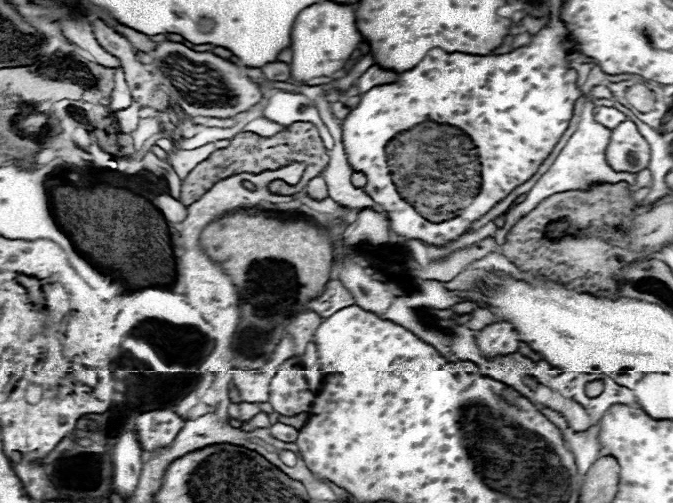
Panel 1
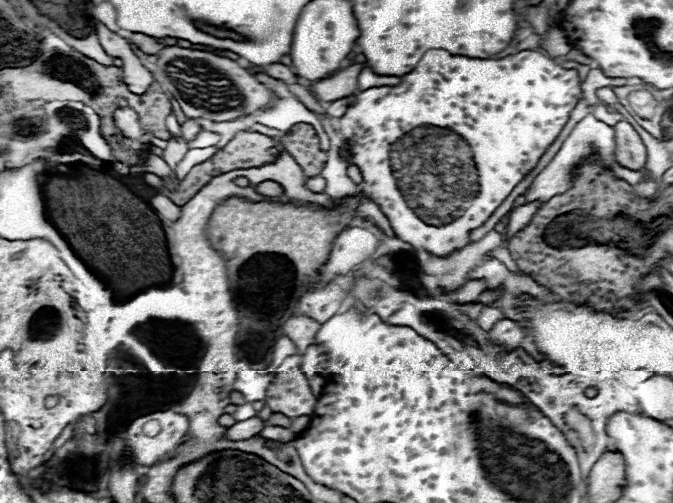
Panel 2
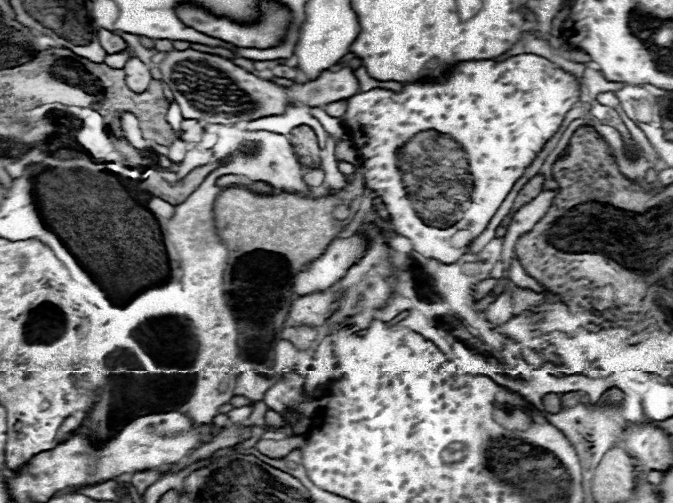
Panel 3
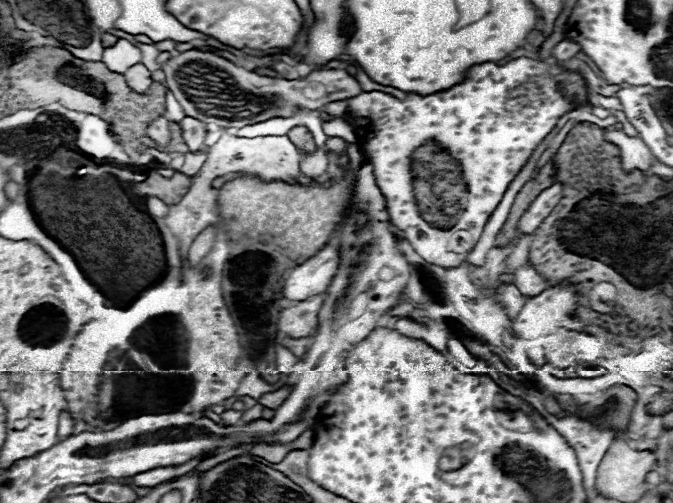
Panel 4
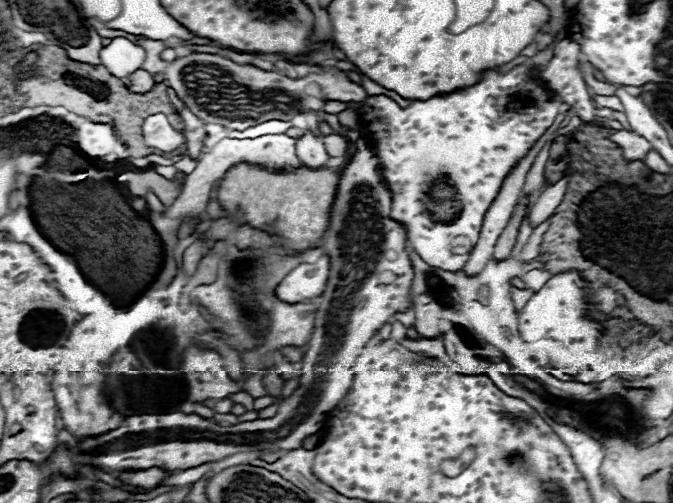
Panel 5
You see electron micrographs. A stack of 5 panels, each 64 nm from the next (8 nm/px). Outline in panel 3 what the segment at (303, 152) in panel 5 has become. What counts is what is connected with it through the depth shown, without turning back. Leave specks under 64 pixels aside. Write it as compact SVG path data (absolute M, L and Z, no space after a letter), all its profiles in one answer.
M322 166L318 168L306 168L304 170L304 182L308 188L318 188L324 182L324 170Z

